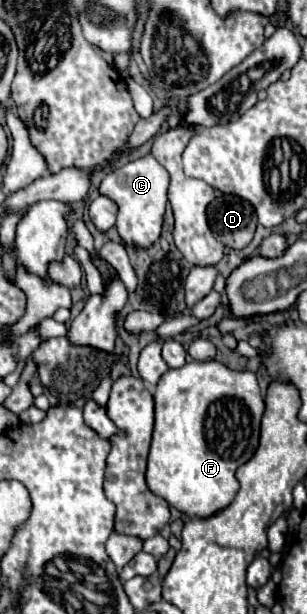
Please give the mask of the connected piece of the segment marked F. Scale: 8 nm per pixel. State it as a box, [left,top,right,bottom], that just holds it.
[148,361,264,517]

